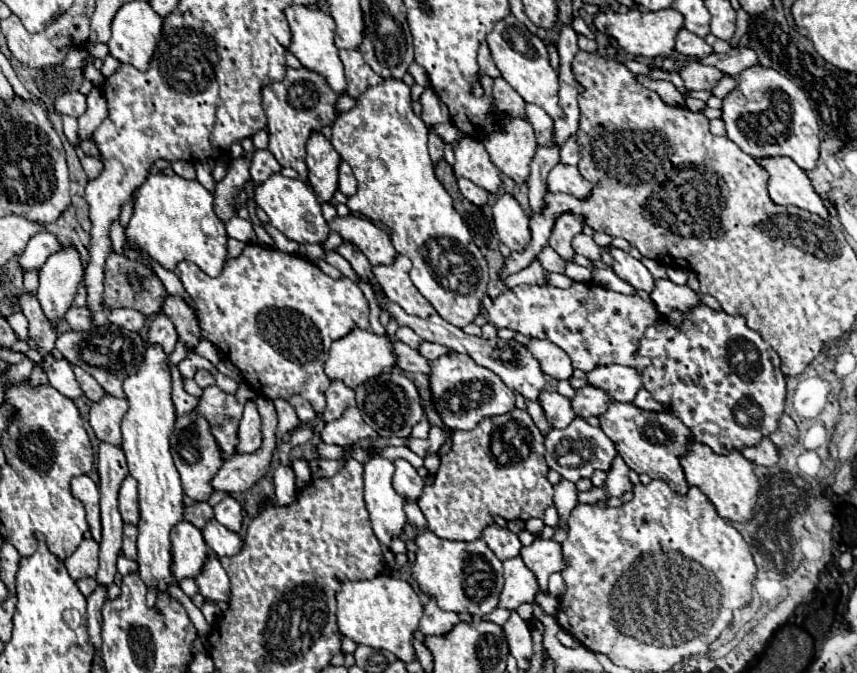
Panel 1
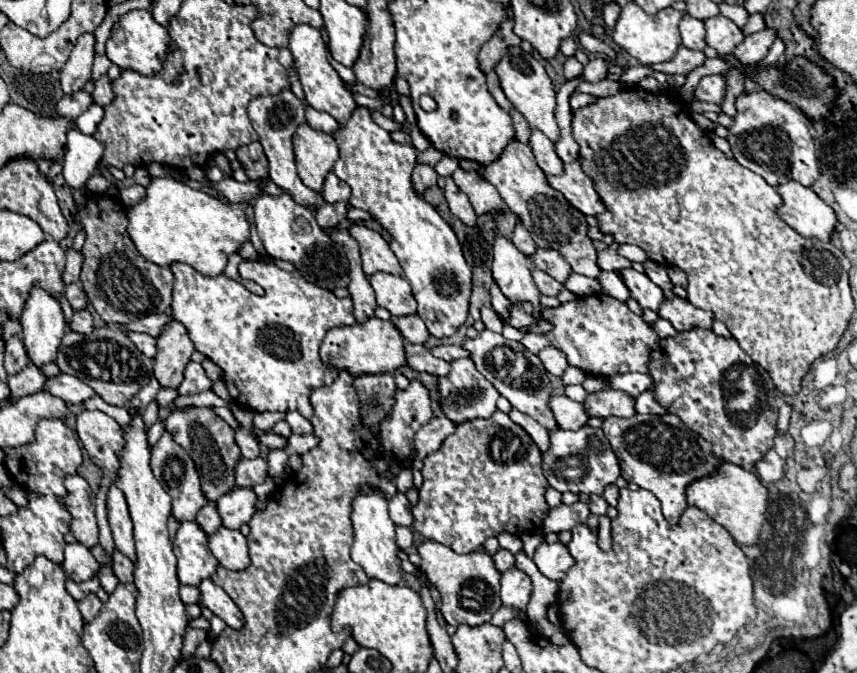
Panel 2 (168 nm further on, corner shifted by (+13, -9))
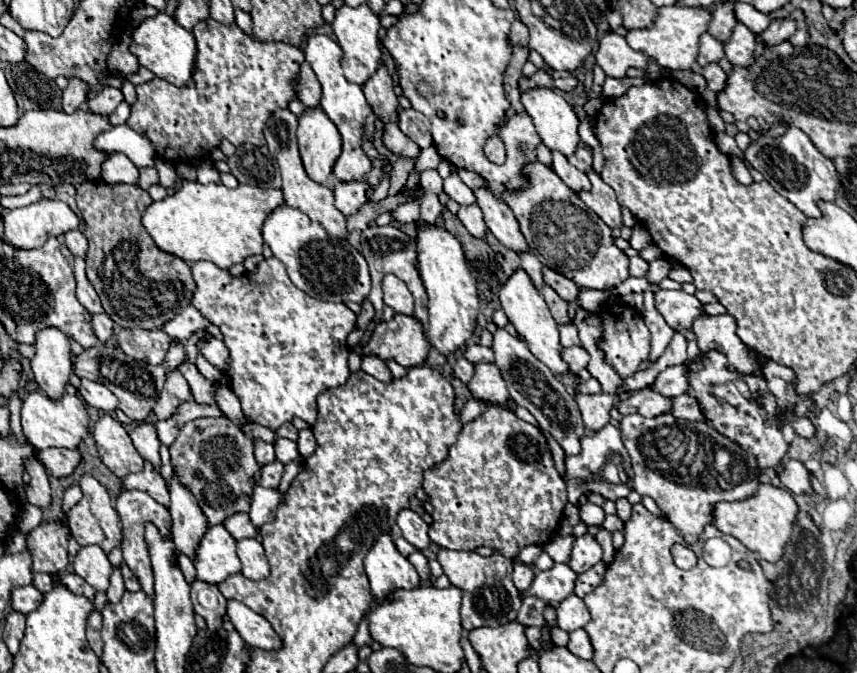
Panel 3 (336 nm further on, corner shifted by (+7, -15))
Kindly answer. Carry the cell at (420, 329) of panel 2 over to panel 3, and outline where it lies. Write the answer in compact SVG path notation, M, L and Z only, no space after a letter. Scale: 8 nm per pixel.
M374 226L374 228L366 228L362 232L362 256L366 258L368 262L368 268L370 268L370 276L372 276L372 292L368 296L368 300L372 302L374 310L376 310L376 316L372 318L372 322L368 324L368 328L364 330L364 336L360 338L360 346L364 346L376 324L382 320L382 288L380 288L380 282L386 274L394 274L398 276L400 280L406 282L406 286L410 288L410 292L414 294L414 300L416 300L416 308L414 308L414 318L418 318L422 322L422 326L426 328L426 320L428 320L428 308L426 308L426 290L424 290L424 284L422 284L422 278L420 278L420 272L416 268L416 256L418 256L418 250L416 250L416 240L412 240L408 234L404 234L402 230L394 228L394 226Z

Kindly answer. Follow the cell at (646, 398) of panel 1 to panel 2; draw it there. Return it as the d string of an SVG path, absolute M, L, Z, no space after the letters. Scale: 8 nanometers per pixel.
M644 392L636 398L636 412L638 414L666 414L666 410L652 398L652 394Z

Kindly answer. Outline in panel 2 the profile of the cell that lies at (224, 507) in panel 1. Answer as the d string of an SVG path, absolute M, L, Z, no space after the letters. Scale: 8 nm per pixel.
M234 488L232 492L224 494L216 500L216 510L222 518L222 526L230 530L238 530L242 524L250 522L252 514L256 512L256 494L252 488Z

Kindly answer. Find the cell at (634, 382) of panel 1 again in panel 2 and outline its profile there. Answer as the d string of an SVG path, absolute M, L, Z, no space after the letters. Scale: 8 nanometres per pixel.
M618 374L618 376L610 376L606 378L608 386L614 390L622 390L628 396L636 398L638 394L642 394L644 390L648 390L648 386L652 386L652 380L648 378L648 374Z

